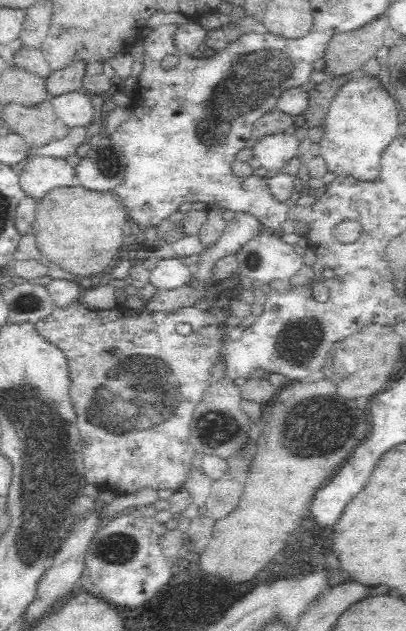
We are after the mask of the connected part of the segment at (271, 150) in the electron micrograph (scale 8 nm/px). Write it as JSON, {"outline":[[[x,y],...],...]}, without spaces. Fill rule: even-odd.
{"outline":[[[294,131],[265,135],[253,145],[252,157],[259,160],[260,166],[269,174],[273,174],[295,157],[299,143]]]}

